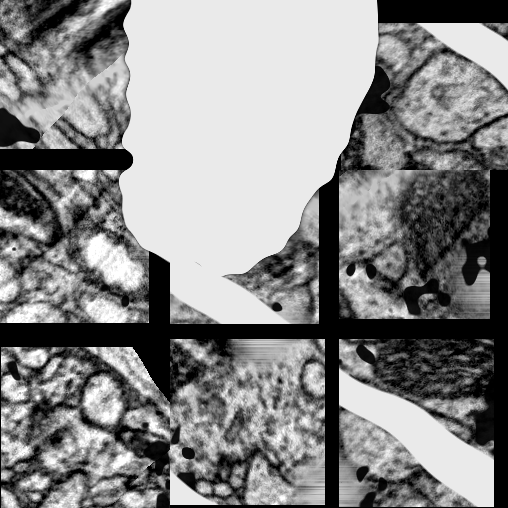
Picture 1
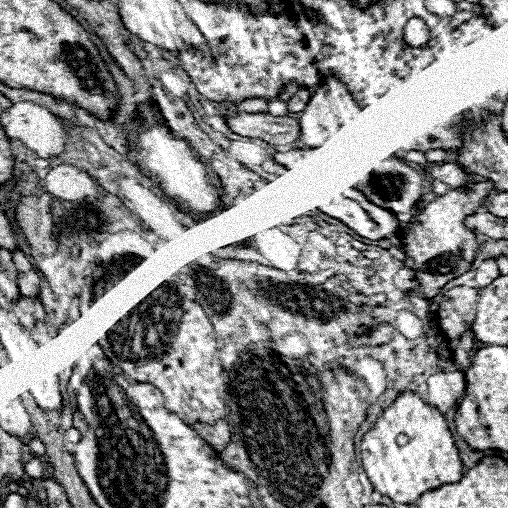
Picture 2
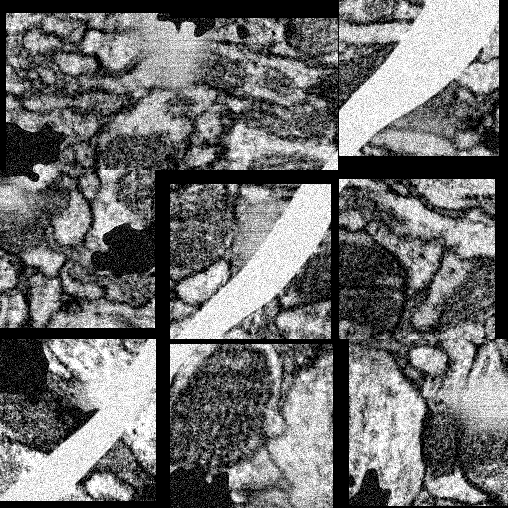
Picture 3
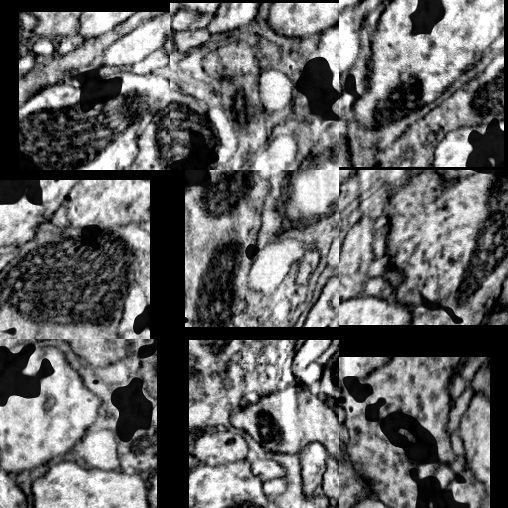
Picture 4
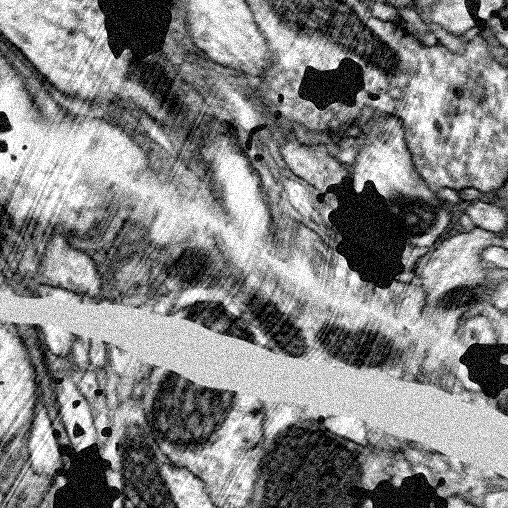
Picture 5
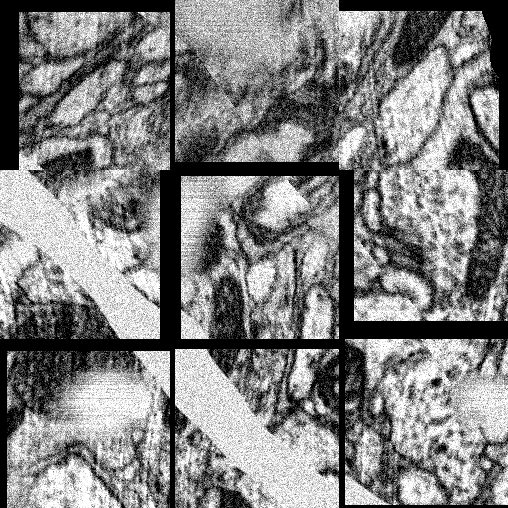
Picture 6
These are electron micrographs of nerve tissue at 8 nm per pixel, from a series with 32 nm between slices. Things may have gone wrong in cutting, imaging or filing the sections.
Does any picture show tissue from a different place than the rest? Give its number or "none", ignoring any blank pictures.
3

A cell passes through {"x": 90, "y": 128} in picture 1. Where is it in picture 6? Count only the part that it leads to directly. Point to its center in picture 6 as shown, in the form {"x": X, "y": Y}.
{"x": 80, "y": 101}

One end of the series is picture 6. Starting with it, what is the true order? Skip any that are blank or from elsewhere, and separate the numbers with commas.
6, 5, 4, 2, 1

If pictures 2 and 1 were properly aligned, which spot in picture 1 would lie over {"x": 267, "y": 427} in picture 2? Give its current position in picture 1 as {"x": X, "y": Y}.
{"x": 430, "y": 232}

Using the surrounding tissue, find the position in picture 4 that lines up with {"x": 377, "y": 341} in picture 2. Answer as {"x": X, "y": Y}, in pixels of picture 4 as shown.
{"x": 148, "y": 383}

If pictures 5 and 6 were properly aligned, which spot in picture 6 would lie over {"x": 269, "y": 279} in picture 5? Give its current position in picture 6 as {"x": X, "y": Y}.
{"x": 232, "y": 222}

